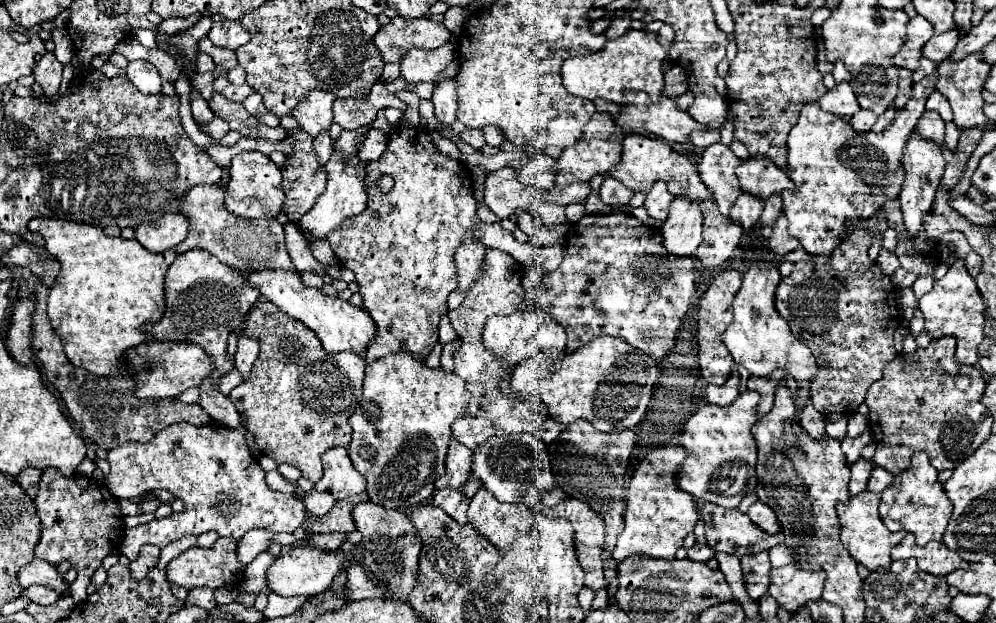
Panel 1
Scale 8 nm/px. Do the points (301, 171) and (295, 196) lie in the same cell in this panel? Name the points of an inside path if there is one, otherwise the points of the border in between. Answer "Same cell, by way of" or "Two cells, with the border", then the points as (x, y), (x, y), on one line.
Same cell, by way of (304, 184)

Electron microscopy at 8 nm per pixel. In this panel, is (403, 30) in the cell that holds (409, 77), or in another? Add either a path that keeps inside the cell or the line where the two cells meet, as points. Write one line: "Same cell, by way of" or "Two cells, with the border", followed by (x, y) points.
Two cells, with the border (401, 63), (405, 59), (405, 54), (413, 48), (437, 49), (453, 40)

